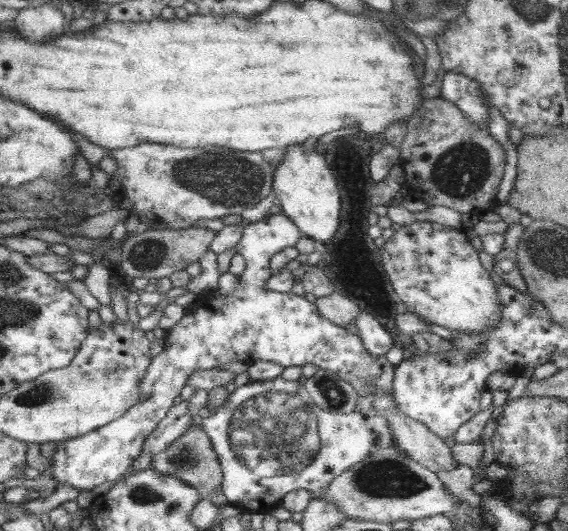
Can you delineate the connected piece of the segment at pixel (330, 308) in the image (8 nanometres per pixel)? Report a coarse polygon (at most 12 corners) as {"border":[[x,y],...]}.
{"border":[[335,292],[316,301],[319,311],[340,327],[355,324],[360,306]]}

